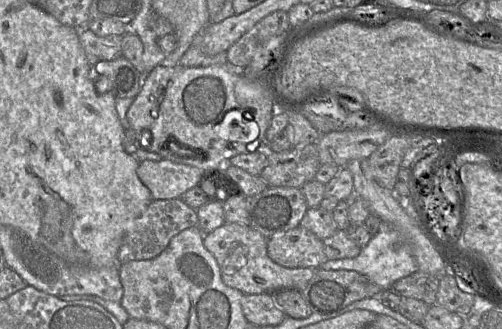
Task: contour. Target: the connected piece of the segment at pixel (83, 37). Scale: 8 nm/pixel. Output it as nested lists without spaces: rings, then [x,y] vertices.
[[[87,27],[79,29],[78,35],[90,66],[95,66],[99,61],[110,61],[122,56],[121,35],[100,37]]]

